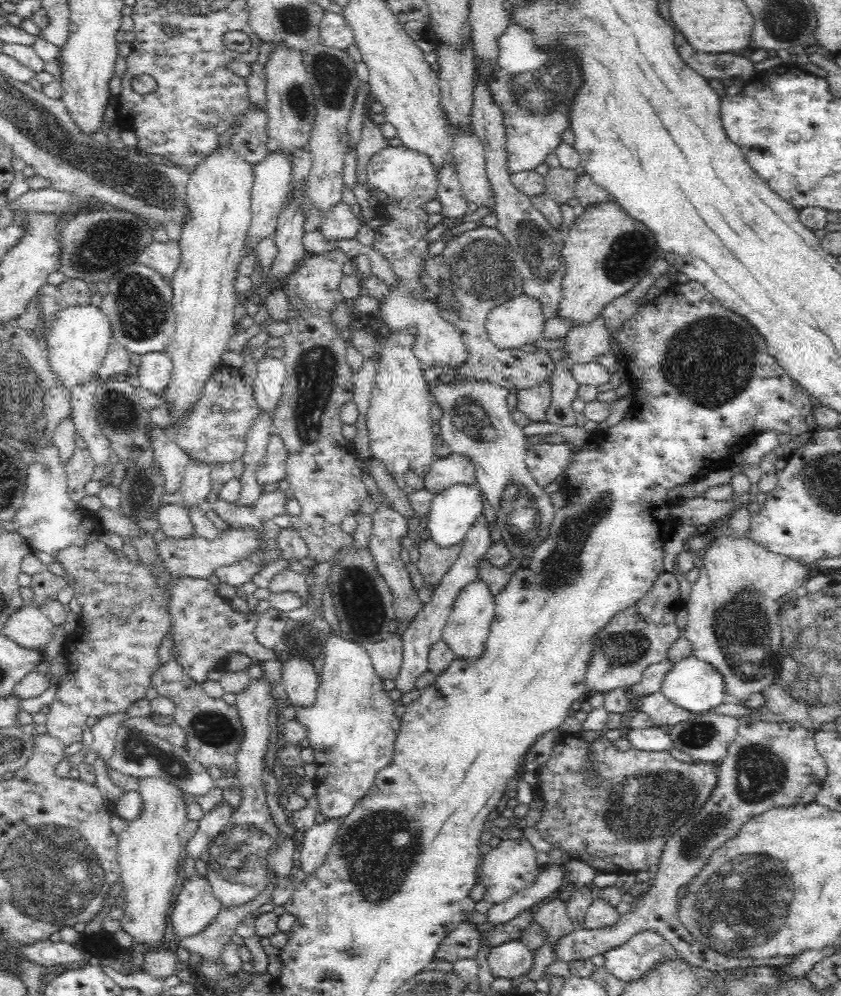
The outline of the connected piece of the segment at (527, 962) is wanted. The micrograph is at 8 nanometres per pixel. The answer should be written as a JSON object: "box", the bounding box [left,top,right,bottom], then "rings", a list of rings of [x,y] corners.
{"box":[488,940,533,978],"rings":[[[520,940],[503,942],[492,947],[488,954],[488,966],[494,978],[518,978],[530,970],[533,955]]]}

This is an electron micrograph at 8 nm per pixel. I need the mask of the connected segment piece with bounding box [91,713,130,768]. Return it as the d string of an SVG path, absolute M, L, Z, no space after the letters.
M126 713L110 714L100 718L91 728L92 735L94 735L91 751L96 752L98 759L102 760L107 768L114 751L117 729L120 727L119 722L126 718L130 718Z

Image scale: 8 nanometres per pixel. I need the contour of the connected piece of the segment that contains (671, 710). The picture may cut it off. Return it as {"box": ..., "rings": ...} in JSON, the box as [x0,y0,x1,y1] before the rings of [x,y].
{"box":[640,691,694,728],"rings":[[[660,691],[642,698],[640,709],[641,713],[645,713],[650,719],[654,720],[652,724],[655,727],[660,728],[676,726],[676,724],[690,720],[694,716],[688,710],[683,710],[670,703]]]}

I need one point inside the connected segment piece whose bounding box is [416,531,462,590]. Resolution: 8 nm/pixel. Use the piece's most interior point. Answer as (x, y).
(433, 563)

